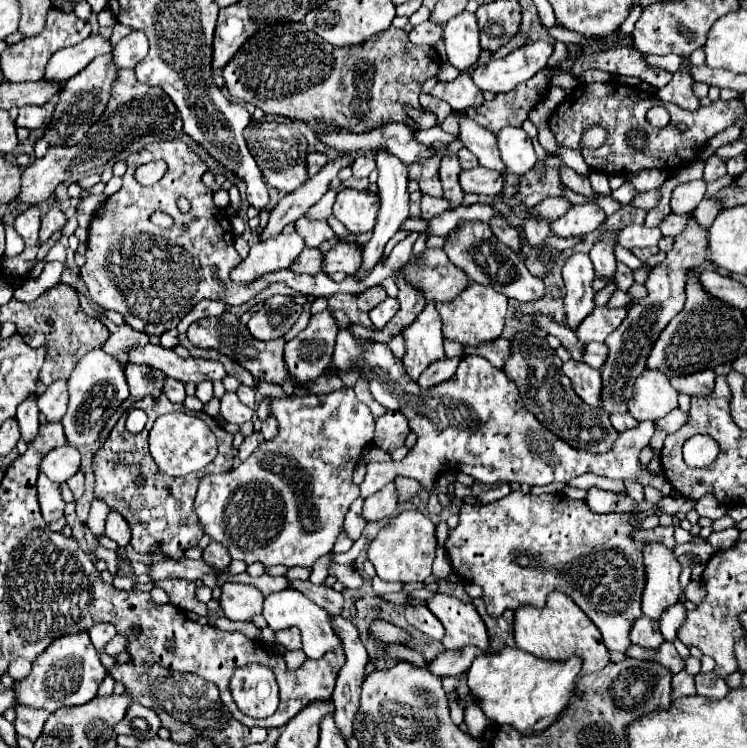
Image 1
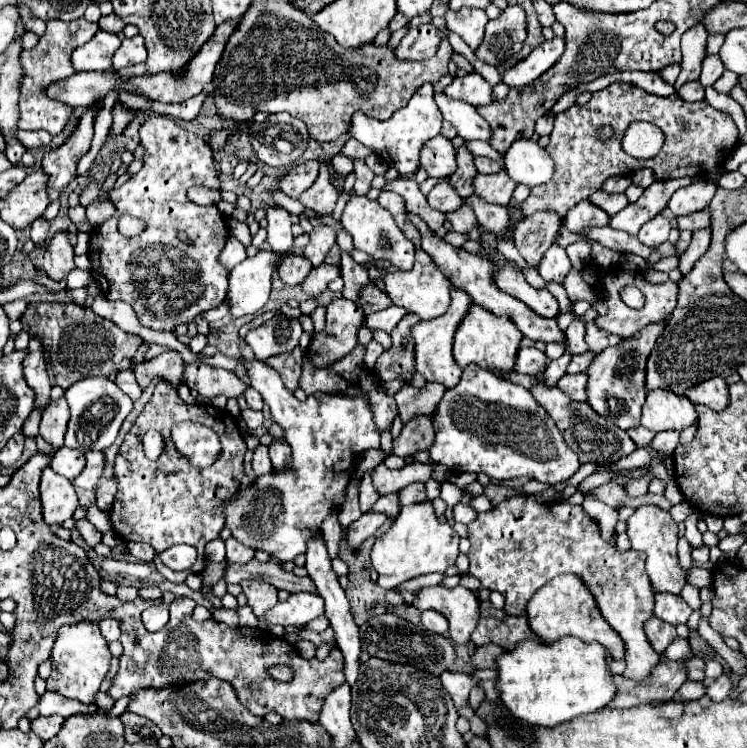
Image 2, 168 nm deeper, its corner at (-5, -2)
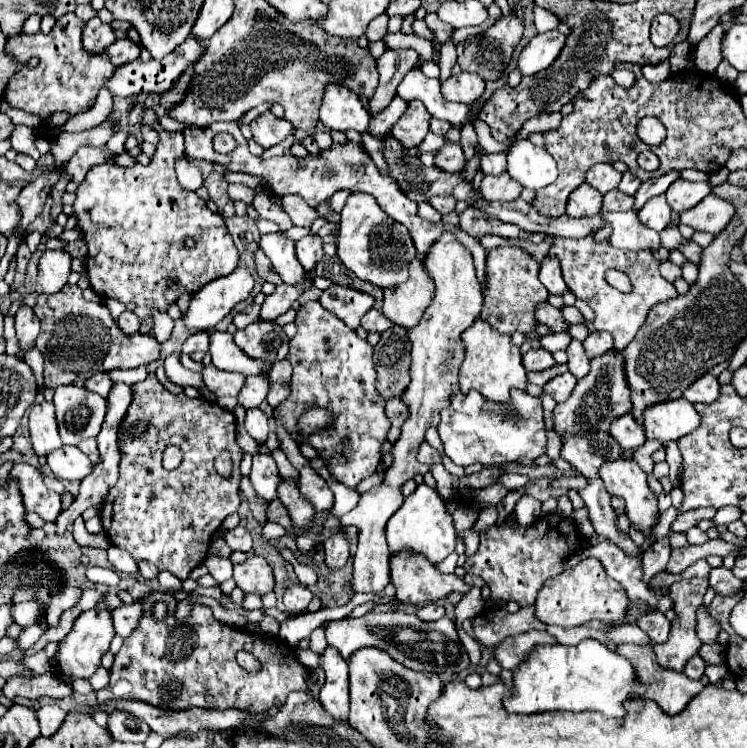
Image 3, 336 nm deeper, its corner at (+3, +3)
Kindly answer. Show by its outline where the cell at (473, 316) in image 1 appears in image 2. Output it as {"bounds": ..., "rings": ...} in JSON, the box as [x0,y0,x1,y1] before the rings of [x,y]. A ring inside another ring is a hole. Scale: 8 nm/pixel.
{"bounds":[454,305,522,375],"rings":[[[474,305],[474,307],[470,307],[466,319],[460,323],[460,327],[456,331],[454,359],[460,369],[474,363],[482,369],[494,367],[496,373],[508,375],[514,371],[514,359],[520,349],[520,341],[522,341],[522,333],[514,327],[514,323],[510,323],[510,319],[490,315],[490,311],[486,311],[484,307]]]}

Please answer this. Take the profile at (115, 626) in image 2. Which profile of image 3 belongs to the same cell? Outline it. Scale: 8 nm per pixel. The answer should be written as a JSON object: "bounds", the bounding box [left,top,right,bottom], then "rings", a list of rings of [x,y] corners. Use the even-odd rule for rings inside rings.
{"bounds":[112,602,142,638],"rings":[[[134,602],[130,606],[120,606],[120,608],[112,610],[114,632],[122,638],[130,636],[132,630],[136,628],[136,622],[140,616],[142,616],[142,602]]]}

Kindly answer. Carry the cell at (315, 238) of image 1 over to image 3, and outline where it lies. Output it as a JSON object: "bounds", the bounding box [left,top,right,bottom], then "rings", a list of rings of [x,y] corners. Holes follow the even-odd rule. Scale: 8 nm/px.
{"bounds":[296,236,324,272],"rings":[[[304,236],[302,240],[296,242],[296,256],[300,260],[300,264],[304,266],[306,272],[312,272],[316,262],[324,256],[324,250],[322,250],[322,238],[320,236]]]}

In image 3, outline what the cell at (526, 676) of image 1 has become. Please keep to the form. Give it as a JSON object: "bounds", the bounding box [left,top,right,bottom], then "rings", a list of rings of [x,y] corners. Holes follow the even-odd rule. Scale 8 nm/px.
{"bounds":[504,640,642,718],"rings":[[[582,640],[576,646],[538,644],[524,656],[518,668],[512,670],[512,690],[510,696],[504,698],[504,708],[514,714],[594,710],[618,718],[626,714],[622,702],[634,694],[642,694],[642,690],[642,684],[636,682],[632,672],[632,664],[596,640]]]}

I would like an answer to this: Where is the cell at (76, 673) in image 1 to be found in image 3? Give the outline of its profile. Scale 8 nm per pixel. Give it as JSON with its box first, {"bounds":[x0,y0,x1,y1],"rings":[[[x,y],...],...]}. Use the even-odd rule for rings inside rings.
{"bounds":[56,598,114,686],"rings":[[[104,598],[98,602],[96,608],[88,610],[88,612],[82,612],[76,620],[74,620],[74,626],[72,630],[58,642],[58,652],[56,652],[56,672],[58,672],[58,678],[72,686],[74,680],[78,678],[84,678],[88,680],[98,668],[100,668],[100,660],[102,656],[108,652],[108,646],[110,646],[110,640],[114,636],[114,628],[110,626],[110,612],[104,608]]]}

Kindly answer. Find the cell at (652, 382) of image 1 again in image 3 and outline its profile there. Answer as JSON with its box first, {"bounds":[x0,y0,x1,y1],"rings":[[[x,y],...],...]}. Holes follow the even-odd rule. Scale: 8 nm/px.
{"bounds":[642,398,700,444],"rings":[[[678,398],[648,406],[642,414],[642,422],[648,440],[656,438],[666,444],[670,440],[680,440],[682,436],[698,428],[700,418],[694,406],[686,402],[686,398]]]}

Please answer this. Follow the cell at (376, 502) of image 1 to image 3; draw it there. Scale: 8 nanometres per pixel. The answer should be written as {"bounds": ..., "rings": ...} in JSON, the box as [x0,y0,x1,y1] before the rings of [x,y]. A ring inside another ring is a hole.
{"bounds":[324,530,350,568],"rings":[[[346,530],[334,532],[326,542],[324,542],[324,552],[326,552],[326,564],[330,568],[342,568],[348,562],[350,556],[350,542],[346,536]]]}

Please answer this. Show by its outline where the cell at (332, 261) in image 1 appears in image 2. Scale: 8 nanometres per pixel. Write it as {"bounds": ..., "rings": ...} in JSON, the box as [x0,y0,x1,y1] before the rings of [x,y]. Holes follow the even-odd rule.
{"bounds":[300,263,340,297],"rings":[[[322,263],[320,267],[312,269],[310,275],[300,283],[300,287],[304,289],[304,293],[308,293],[310,297],[318,297],[320,293],[326,291],[328,283],[334,281],[336,277],[340,277],[340,269],[336,265],[328,265]]]}

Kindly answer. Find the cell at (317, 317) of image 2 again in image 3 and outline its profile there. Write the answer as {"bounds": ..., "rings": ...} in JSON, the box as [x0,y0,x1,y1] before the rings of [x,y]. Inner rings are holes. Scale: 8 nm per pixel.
{"bounds":[274,302,390,488],"rings":[[[320,302],[302,304],[296,316],[296,326],[298,332],[290,340],[290,352],[286,356],[294,368],[292,388],[286,402],[274,410],[276,424],[282,424],[288,434],[294,436],[294,424],[302,410],[308,410],[312,404],[334,410],[334,430],[316,434],[310,438],[310,444],[322,454],[336,480],[348,488],[356,488],[364,478],[376,472],[380,464],[380,446],[390,430],[390,420],[384,410],[386,400],[376,390],[372,346],[324,310]]]}

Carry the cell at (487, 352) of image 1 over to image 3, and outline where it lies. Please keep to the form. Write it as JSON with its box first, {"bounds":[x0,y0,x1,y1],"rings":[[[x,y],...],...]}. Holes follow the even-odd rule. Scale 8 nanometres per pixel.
{"bounds":[522,348,554,372],"rings":[[[530,348],[528,352],[522,354],[522,364],[528,372],[538,372],[538,370],[546,370],[550,366],[554,366],[554,358],[548,350],[544,348]]]}

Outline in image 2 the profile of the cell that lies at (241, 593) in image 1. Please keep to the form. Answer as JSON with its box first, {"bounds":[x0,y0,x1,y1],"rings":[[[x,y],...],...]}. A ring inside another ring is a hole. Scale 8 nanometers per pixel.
{"bounds":[240,579,278,617],"rings":[[[254,579],[254,581],[240,583],[240,585],[242,585],[244,595],[248,597],[248,605],[254,609],[256,617],[264,615],[270,607],[274,607],[278,603],[278,599],[276,599],[278,589],[272,583],[266,583],[262,579]]]}

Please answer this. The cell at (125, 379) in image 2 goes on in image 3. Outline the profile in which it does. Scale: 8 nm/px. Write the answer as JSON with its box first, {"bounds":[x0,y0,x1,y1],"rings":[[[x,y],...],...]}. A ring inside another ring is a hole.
{"bounds":[84,372,112,398],"rings":[[[98,372],[98,374],[94,374],[92,378],[86,380],[84,388],[86,388],[86,390],[92,390],[92,392],[96,392],[96,394],[102,394],[102,396],[106,398],[108,392],[110,392],[110,388],[112,388],[112,380],[110,380],[108,372]]]}

